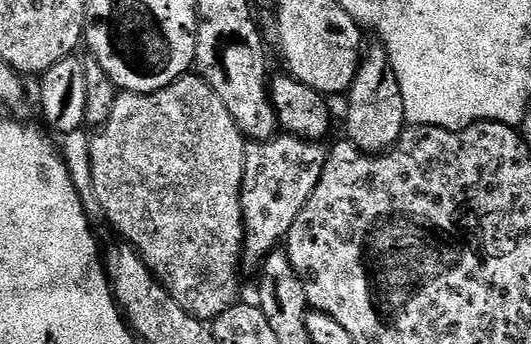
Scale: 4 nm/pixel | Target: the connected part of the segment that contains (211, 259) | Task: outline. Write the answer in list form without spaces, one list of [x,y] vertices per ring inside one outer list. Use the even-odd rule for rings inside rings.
[[[186,74],[171,82],[163,90],[154,92],[121,92],[111,110],[111,118],[102,128],[96,129],[93,141],[89,144],[89,180],[93,183],[93,196],[99,207],[105,211],[109,224],[118,232],[120,239],[129,244],[141,255],[142,262],[153,271],[153,277],[197,320],[212,322],[223,310],[238,303],[237,291],[241,288],[241,268],[245,250],[245,227],[241,217],[241,182],[245,145],[247,138],[239,130],[235,118],[227,114],[227,106],[219,99],[219,94],[197,74]]]

